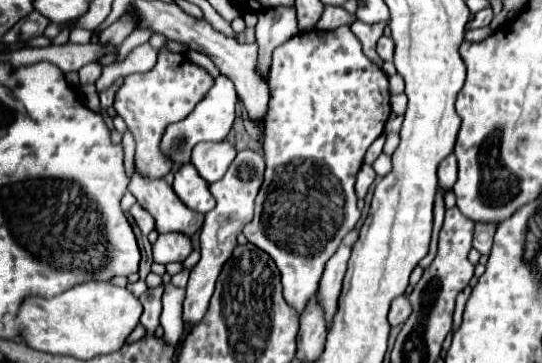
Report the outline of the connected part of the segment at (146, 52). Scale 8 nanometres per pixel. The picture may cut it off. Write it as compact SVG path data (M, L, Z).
M149 42L133 48L123 62L111 62L109 66L103 68L101 78L95 82L97 90L101 92L101 90L105 90L105 86L111 86L113 78L117 78L117 76L129 76L135 72L151 70L157 62L157 56L159 56L159 50L153 48Z

